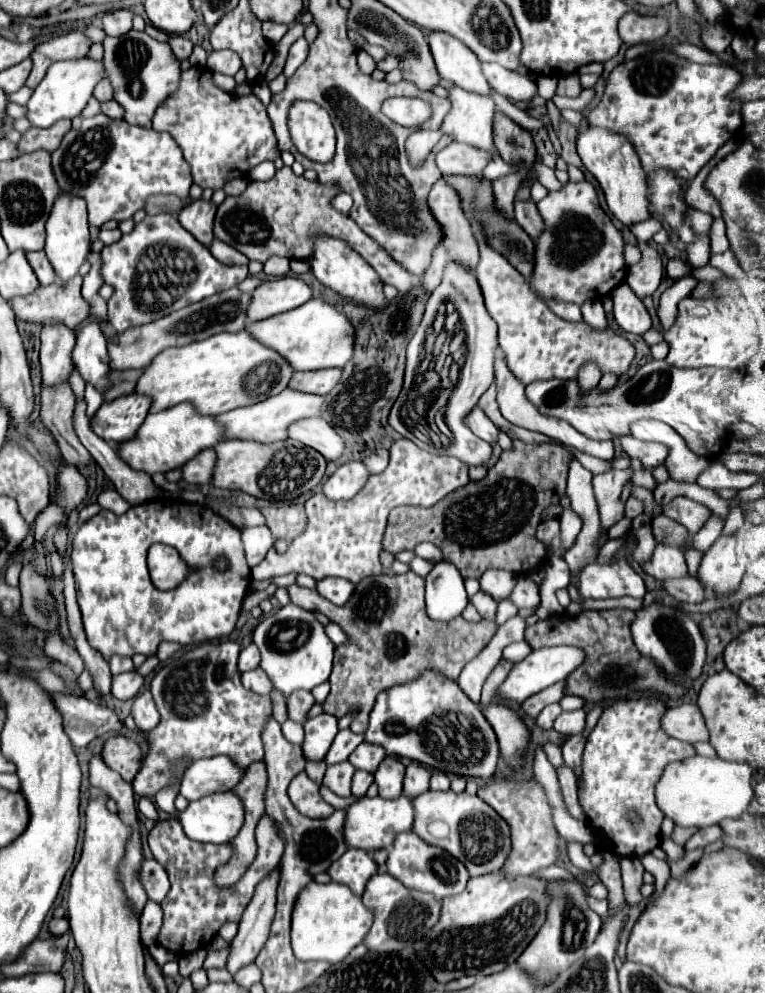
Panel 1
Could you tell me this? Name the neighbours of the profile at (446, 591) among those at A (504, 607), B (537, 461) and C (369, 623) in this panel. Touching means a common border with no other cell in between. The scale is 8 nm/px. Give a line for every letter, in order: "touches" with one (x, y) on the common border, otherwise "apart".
A: apart
B: touches (456, 566)
C: touches (436, 619)

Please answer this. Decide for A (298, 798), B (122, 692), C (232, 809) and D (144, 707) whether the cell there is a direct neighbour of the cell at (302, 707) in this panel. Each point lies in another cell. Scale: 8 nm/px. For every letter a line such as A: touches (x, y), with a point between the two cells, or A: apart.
A: apart
B: apart
C: apart
D: apart

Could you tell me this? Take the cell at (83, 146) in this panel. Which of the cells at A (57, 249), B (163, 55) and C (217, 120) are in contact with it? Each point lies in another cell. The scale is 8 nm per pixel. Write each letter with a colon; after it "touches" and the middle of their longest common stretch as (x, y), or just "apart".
A: touches (83, 199)
B: touches (136, 124)
C: touches (179, 149)

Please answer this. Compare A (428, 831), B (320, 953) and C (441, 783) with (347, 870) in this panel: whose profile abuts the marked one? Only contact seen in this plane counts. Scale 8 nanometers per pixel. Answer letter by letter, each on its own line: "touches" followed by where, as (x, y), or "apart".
A: apart
B: touches (347, 887)
C: apart

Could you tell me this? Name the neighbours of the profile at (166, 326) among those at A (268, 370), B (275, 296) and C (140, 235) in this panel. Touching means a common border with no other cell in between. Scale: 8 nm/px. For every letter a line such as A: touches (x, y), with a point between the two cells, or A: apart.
A: touches (191, 343)
B: touches (246, 307)
C: touches (175, 310)

